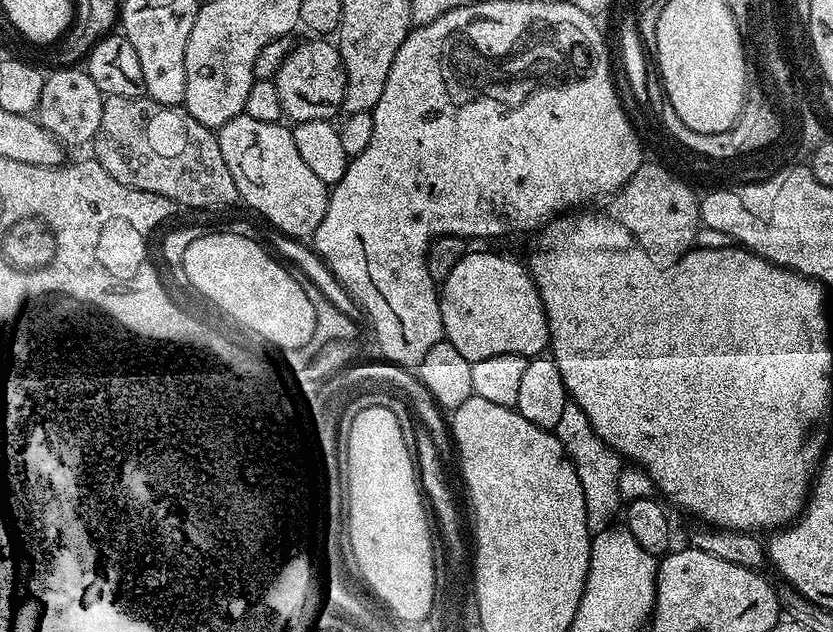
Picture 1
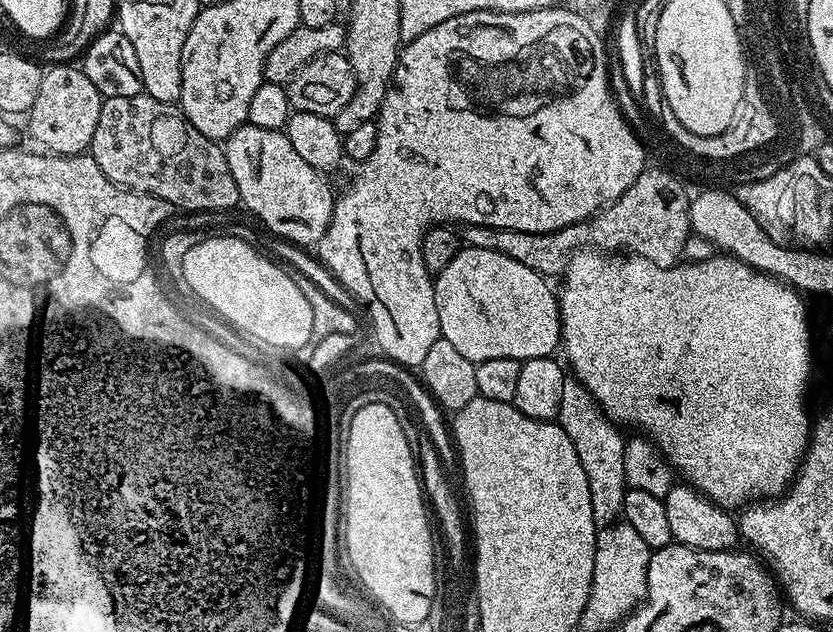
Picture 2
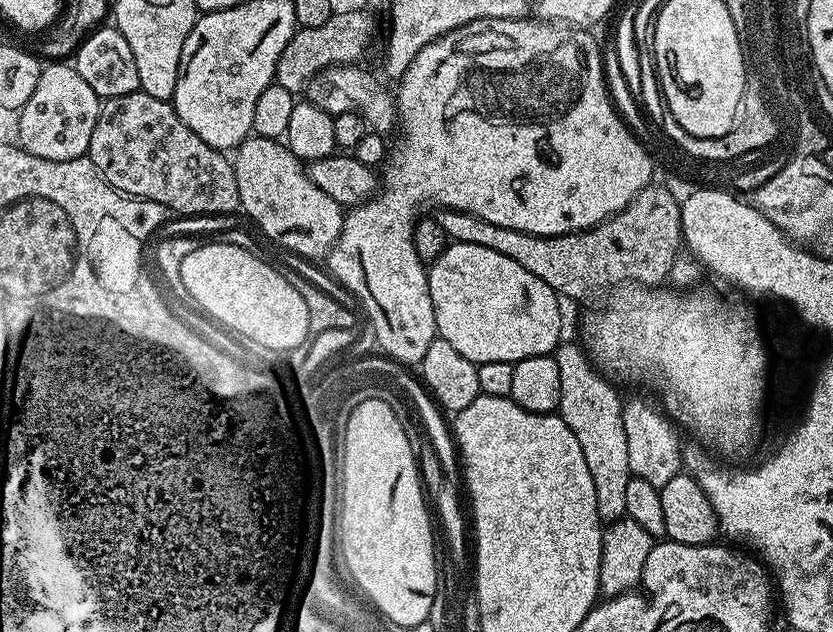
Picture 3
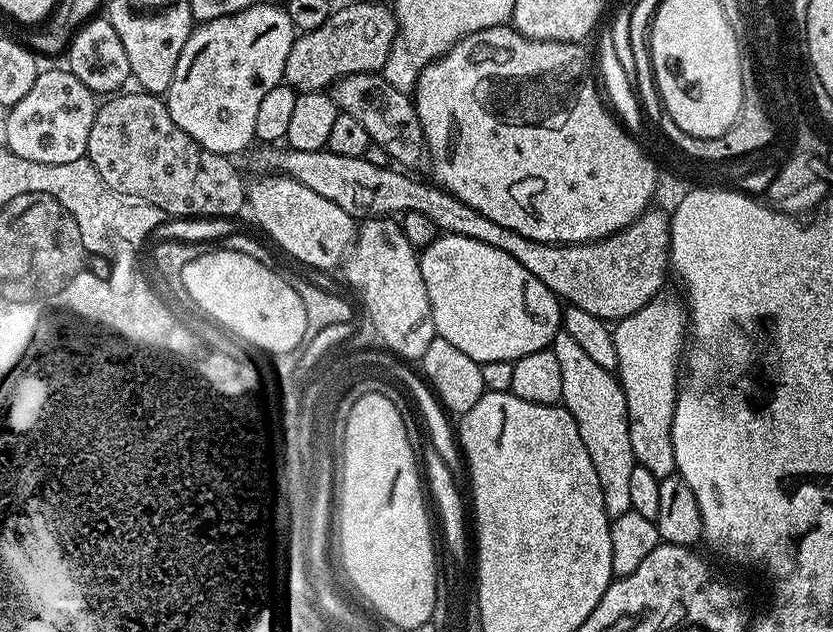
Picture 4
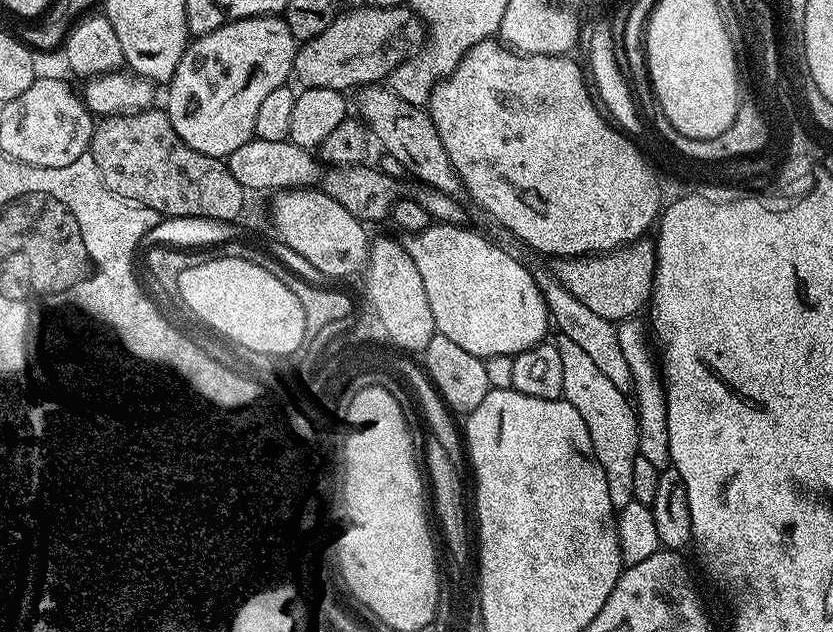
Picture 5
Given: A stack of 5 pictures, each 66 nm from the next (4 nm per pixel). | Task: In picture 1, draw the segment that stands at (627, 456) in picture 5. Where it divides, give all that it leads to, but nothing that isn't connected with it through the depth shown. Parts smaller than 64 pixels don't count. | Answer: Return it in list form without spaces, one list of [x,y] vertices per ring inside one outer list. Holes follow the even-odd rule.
[[[569,403],[566,410],[562,410],[562,418],[554,429],[556,437],[562,442],[564,452],[572,459],[576,468],[578,482],[582,482],[582,494],[586,500],[586,526],[589,532],[595,534],[613,527],[612,520],[621,515],[622,501],[619,496],[618,480],[622,469],[621,457],[616,451],[590,426],[586,414],[577,404]]]

